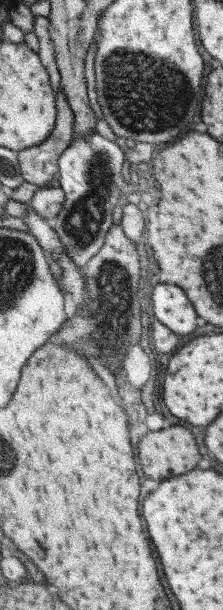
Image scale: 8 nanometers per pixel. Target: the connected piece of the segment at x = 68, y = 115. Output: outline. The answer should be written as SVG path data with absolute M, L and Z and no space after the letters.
M62 86L57 93L58 122L44 146L20 151L19 160L27 182L43 186L57 178L60 158L74 142L75 113Z

